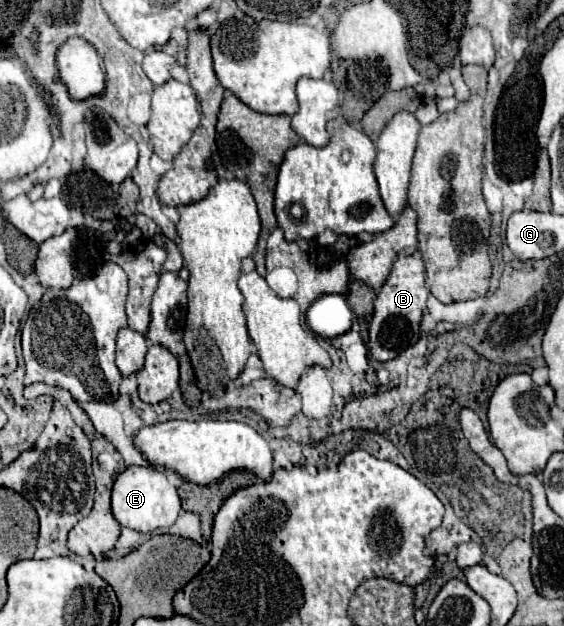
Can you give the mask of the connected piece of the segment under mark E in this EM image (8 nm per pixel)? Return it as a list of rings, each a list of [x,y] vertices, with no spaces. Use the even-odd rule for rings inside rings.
[[[129,466],[121,472],[113,484],[113,516],[123,528],[133,528],[139,532],[153,532],[163,526],[175,524],[181,500],[177,488],[167,480],[167,476],[151,466]]]

